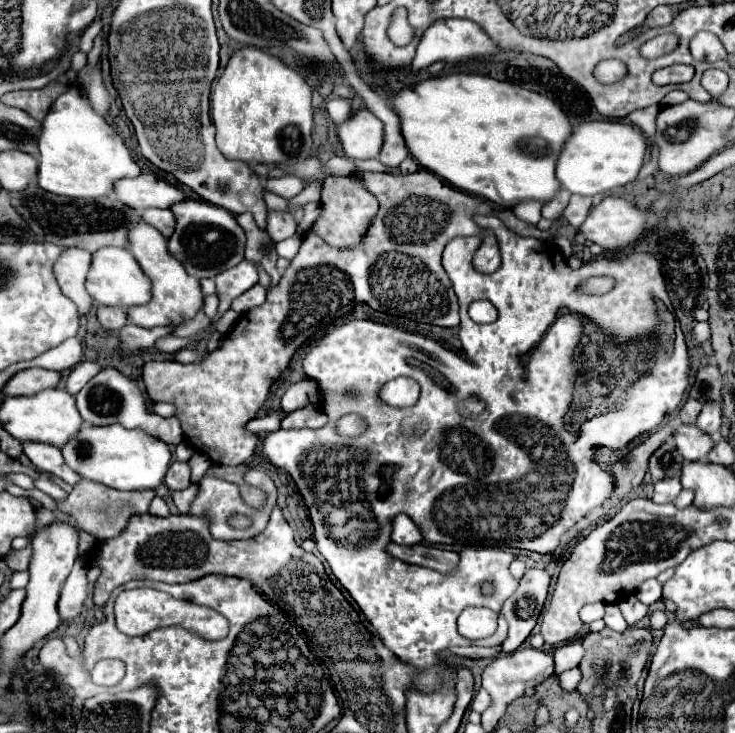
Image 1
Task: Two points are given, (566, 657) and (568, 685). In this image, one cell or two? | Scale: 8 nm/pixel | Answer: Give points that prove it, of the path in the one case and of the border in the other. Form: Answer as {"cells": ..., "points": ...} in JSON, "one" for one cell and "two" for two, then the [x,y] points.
{"cells":"two","points":[[557,675],[563,673],[563,671],[568,671],[569,669],[574,669],[575,667],[580,666]]}

